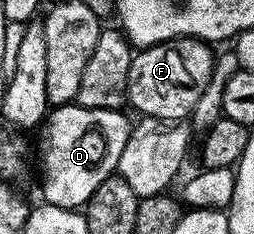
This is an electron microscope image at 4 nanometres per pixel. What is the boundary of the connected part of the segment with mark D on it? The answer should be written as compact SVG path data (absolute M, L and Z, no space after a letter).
M73 101L56 105L49 110L40 135L40 187L44 190L43 202L59 207L80 209L88 202L88 198L110 177L120 166L122 149L126 149L126 141L130 137L133 124L128 123L123 110L111 111L105 107L81 107Z

